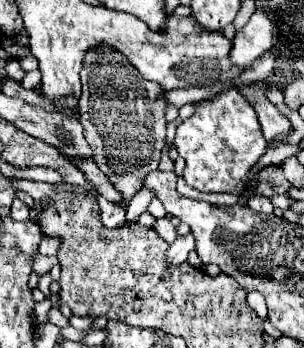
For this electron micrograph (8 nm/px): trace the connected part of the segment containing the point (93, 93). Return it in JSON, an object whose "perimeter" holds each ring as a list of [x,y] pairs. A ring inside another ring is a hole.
{"perimeter":[[[91,48],[85,54],[83,70],[81,70],[83,94],[79,100],[79,122],[85,128],[85,138],[93,148],[93,160],[103,170],[103,174],[113,182],[113,186],[125,196],[121,206],[127,206],[129,200],[139,192],[145,176],[159,166],[159,156],[165,146],[165,108],[167,100],[163,98],[163,90],[159,84],[147,82],[125,56],[115,52],[113,48]]]}

